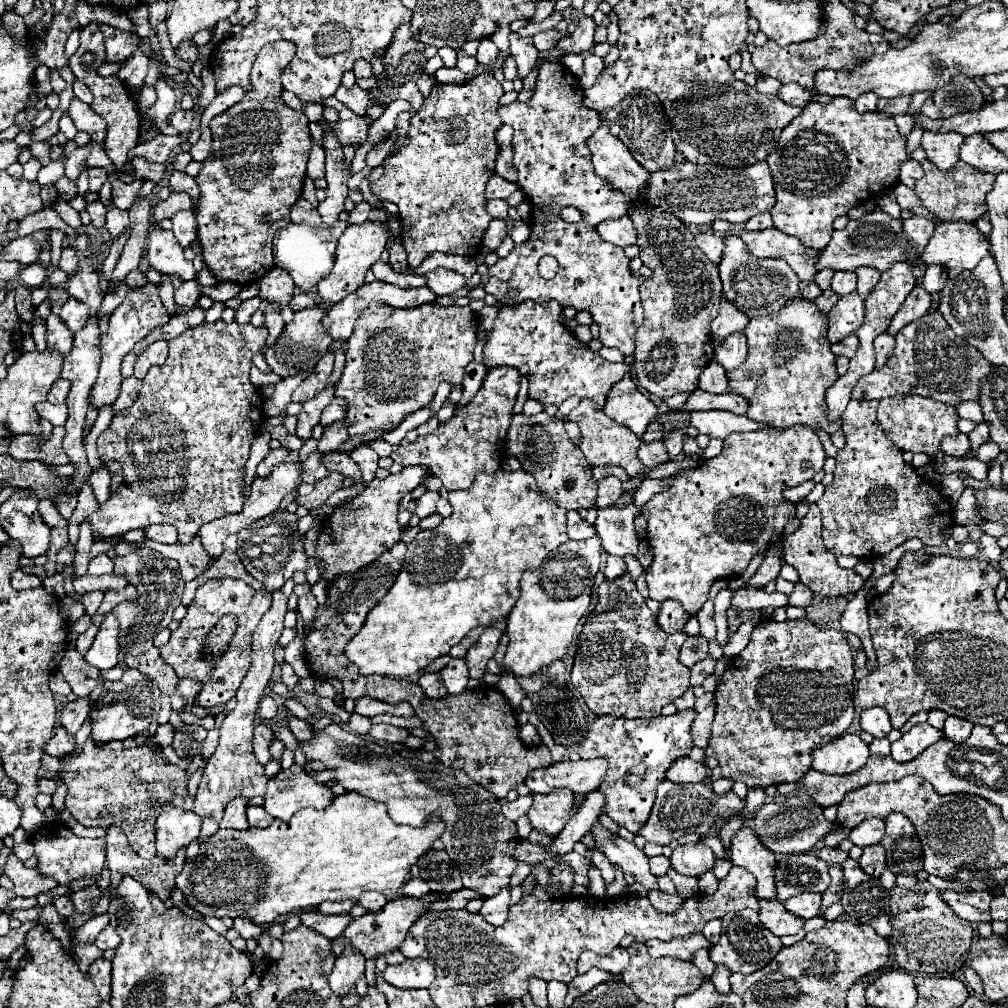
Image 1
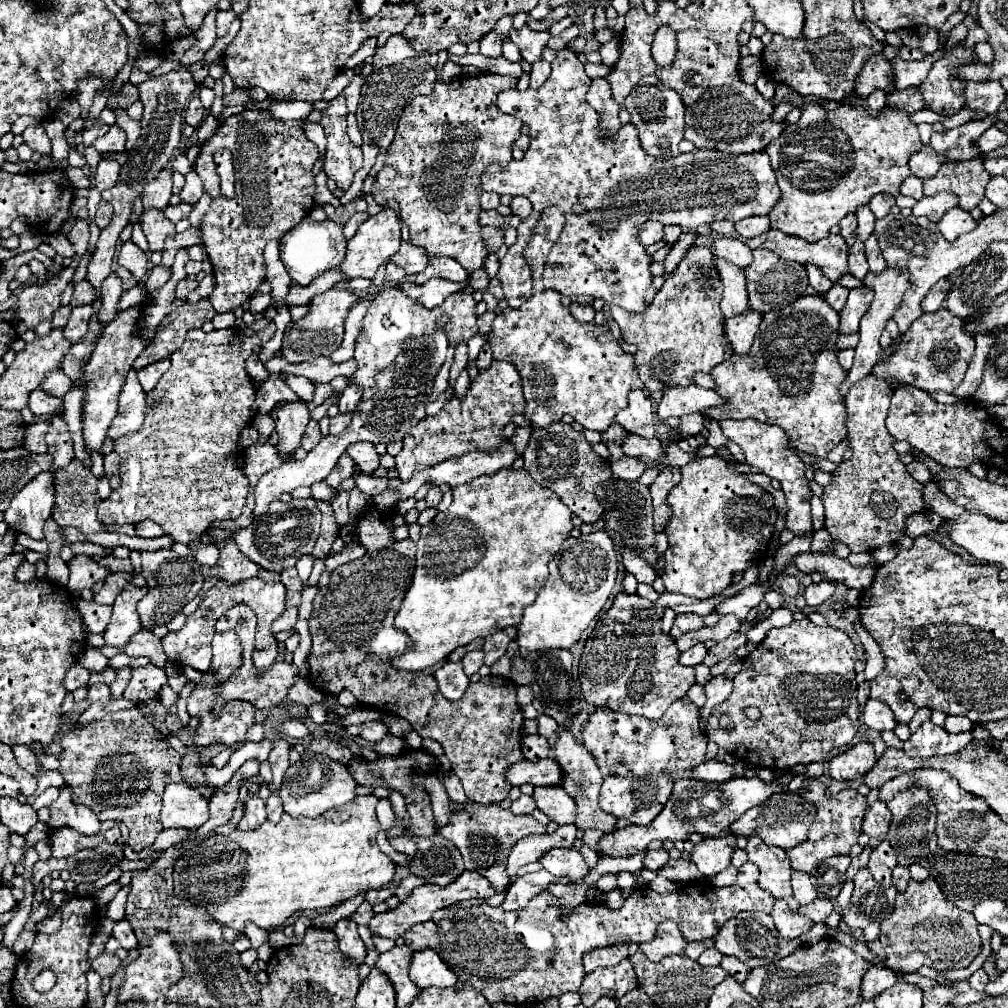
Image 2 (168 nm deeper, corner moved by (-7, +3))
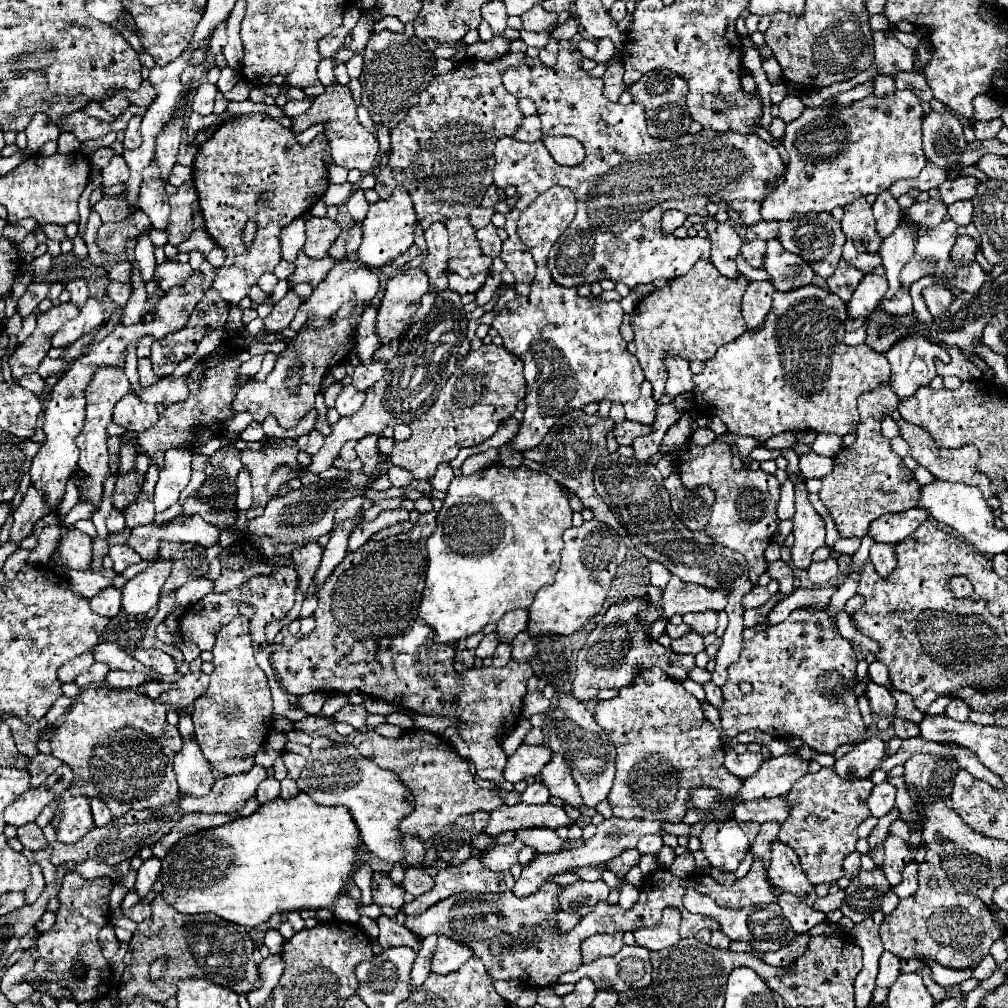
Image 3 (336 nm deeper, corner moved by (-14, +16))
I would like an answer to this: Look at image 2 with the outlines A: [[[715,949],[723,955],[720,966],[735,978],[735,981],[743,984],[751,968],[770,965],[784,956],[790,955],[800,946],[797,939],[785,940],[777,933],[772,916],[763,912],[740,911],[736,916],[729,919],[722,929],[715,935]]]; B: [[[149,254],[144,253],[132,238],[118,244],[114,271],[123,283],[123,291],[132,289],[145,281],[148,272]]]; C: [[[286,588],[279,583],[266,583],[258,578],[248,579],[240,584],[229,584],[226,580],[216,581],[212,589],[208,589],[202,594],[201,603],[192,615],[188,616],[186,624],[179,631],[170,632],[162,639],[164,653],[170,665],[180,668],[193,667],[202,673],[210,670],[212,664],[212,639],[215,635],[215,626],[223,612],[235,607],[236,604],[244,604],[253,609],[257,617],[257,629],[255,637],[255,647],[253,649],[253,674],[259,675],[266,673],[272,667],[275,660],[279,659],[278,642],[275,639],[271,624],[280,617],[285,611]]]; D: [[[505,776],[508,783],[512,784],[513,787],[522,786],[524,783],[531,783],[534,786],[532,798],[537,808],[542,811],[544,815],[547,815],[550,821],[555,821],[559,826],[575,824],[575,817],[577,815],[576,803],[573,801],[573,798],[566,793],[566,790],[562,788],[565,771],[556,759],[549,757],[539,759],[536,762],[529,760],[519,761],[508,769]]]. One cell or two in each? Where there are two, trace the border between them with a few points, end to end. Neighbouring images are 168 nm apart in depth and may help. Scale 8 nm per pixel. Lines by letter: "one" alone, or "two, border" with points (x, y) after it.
A: two, border (723, 956), (731, 955), (750, 968)
B: two, border (116, 266), (121, 265), (125, 267), (139, 283)
C: one
D: two, border (561, 786), (537, 785), (534, 787)

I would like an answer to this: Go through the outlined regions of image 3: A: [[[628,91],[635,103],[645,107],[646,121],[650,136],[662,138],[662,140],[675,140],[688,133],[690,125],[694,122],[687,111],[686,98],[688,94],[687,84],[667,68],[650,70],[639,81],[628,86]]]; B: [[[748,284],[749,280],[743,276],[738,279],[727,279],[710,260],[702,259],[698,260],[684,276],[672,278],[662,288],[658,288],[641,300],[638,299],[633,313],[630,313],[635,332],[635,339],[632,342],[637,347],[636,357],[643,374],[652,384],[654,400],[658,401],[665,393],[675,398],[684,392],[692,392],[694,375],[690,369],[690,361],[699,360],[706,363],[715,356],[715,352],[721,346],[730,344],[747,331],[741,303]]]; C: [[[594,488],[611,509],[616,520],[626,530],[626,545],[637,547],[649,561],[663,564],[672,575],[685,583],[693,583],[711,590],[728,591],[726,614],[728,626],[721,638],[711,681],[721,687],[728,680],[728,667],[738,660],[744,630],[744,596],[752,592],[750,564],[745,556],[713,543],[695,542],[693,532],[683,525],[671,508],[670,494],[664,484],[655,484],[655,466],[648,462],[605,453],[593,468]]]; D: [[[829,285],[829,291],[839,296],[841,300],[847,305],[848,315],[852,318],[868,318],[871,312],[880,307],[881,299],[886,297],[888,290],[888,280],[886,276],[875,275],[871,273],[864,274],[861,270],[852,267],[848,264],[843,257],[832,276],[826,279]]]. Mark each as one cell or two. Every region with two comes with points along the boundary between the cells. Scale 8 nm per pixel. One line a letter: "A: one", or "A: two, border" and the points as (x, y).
A: one
B: two, border (689, 361), (671, 352), (668, 352), (663, 357), (667, 375), (665, 381), (666, 392)
C: one
D: two, border (866, 274), (852, 292), (847, 305)

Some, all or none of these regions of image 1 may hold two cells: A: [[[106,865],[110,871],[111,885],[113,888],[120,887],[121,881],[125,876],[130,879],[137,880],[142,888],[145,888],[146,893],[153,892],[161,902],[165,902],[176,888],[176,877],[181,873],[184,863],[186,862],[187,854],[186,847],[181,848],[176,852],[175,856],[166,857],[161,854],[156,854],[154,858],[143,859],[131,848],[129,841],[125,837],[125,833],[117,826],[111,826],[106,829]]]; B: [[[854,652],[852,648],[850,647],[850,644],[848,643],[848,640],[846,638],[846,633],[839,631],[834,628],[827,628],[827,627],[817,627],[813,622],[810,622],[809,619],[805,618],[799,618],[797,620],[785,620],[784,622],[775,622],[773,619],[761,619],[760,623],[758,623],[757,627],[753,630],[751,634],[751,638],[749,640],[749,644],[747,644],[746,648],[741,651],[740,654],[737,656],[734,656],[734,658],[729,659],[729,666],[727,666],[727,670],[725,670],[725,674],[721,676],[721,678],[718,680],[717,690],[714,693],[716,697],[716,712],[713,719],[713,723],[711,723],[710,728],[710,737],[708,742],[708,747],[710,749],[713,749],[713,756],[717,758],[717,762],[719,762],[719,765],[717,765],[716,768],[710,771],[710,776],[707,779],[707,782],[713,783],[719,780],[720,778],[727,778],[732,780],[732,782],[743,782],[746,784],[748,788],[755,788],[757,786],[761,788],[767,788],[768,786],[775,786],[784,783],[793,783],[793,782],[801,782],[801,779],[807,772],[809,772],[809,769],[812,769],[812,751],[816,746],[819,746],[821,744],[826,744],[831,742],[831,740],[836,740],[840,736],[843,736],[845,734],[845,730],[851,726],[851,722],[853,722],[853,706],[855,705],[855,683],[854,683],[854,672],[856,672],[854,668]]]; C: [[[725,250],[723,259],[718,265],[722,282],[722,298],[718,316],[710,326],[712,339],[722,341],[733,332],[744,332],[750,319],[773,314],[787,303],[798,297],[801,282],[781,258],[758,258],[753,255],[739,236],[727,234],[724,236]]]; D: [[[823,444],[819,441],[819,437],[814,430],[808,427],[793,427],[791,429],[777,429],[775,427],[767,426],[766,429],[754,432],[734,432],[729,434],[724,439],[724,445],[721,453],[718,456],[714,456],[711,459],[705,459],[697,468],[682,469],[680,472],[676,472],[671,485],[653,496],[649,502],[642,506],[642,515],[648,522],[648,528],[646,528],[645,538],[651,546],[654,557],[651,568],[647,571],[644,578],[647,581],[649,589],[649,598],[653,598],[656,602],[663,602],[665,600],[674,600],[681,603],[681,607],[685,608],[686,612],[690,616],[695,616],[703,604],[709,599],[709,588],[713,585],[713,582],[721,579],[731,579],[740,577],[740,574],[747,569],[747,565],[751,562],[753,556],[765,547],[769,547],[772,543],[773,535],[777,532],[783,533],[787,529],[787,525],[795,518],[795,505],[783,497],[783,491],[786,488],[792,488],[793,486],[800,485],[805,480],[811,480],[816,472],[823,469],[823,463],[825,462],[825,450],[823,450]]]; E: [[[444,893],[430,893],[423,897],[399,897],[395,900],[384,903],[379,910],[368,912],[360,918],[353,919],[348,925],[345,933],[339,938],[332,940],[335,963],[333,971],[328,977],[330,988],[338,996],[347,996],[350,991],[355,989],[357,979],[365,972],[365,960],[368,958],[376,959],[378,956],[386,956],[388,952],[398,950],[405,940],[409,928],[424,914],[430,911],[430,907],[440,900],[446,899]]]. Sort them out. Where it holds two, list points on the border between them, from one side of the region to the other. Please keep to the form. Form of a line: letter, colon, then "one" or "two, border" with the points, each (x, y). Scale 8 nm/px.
A: one
B: one
C: two, border (722, 297), (728, 298), (750, 318)
D: one
E: two, border (335, 956), (340, 953), (342, 947), (347, 942), (350, 942), (366, 958)

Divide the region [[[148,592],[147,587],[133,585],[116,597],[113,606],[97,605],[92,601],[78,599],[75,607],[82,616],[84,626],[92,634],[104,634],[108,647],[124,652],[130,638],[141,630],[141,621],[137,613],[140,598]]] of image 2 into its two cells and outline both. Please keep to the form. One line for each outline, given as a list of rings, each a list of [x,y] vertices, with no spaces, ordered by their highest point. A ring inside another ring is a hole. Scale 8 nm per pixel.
[[[133,585],[125,589],[116,597],[112,608],[112,616],[106,630],[104,641],[108,647],[114,647],[124,652],[130,638],[141,630],[141,621],[137,613],[140,598],[148,592],[147,587]]]
[[[80,598],[76,600],[75,607],[82,616],[84,626],[88,632],[92,634],[104,633],[112,616],[111,606],[97,605],[94,600],[86,601]]]

